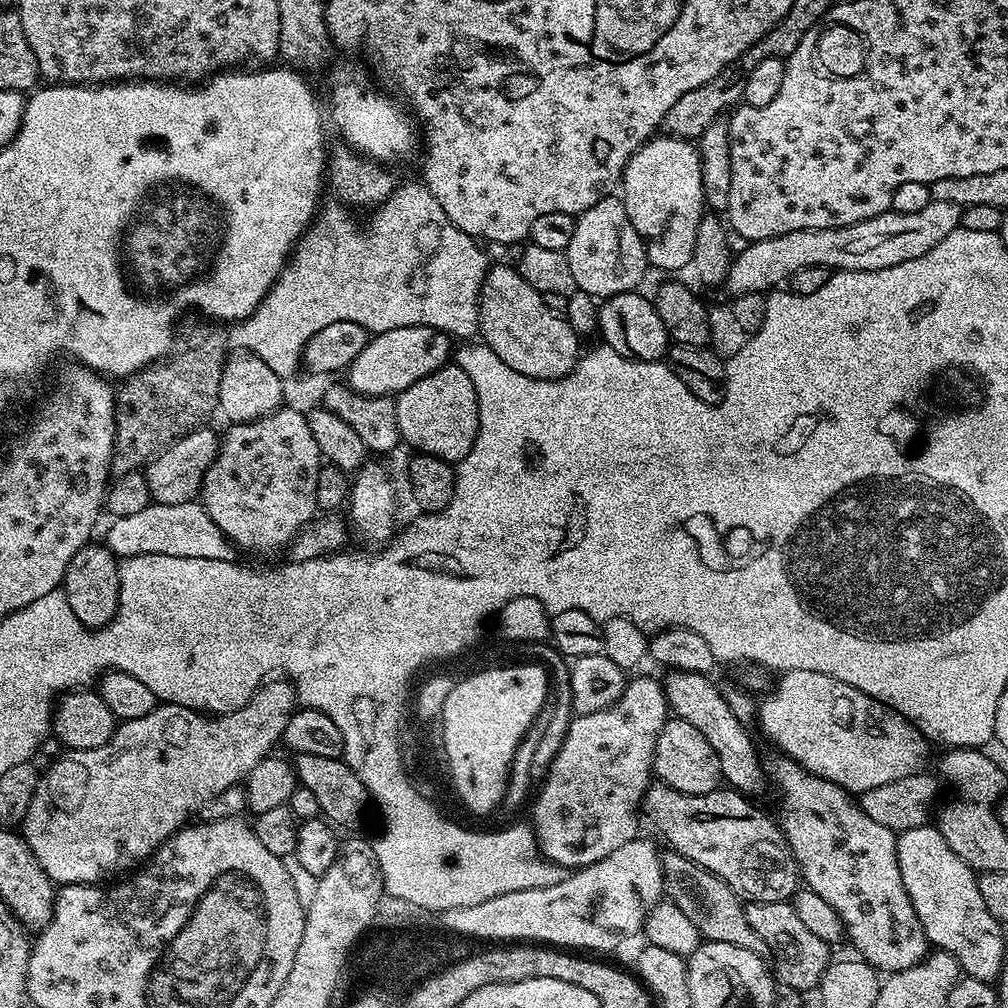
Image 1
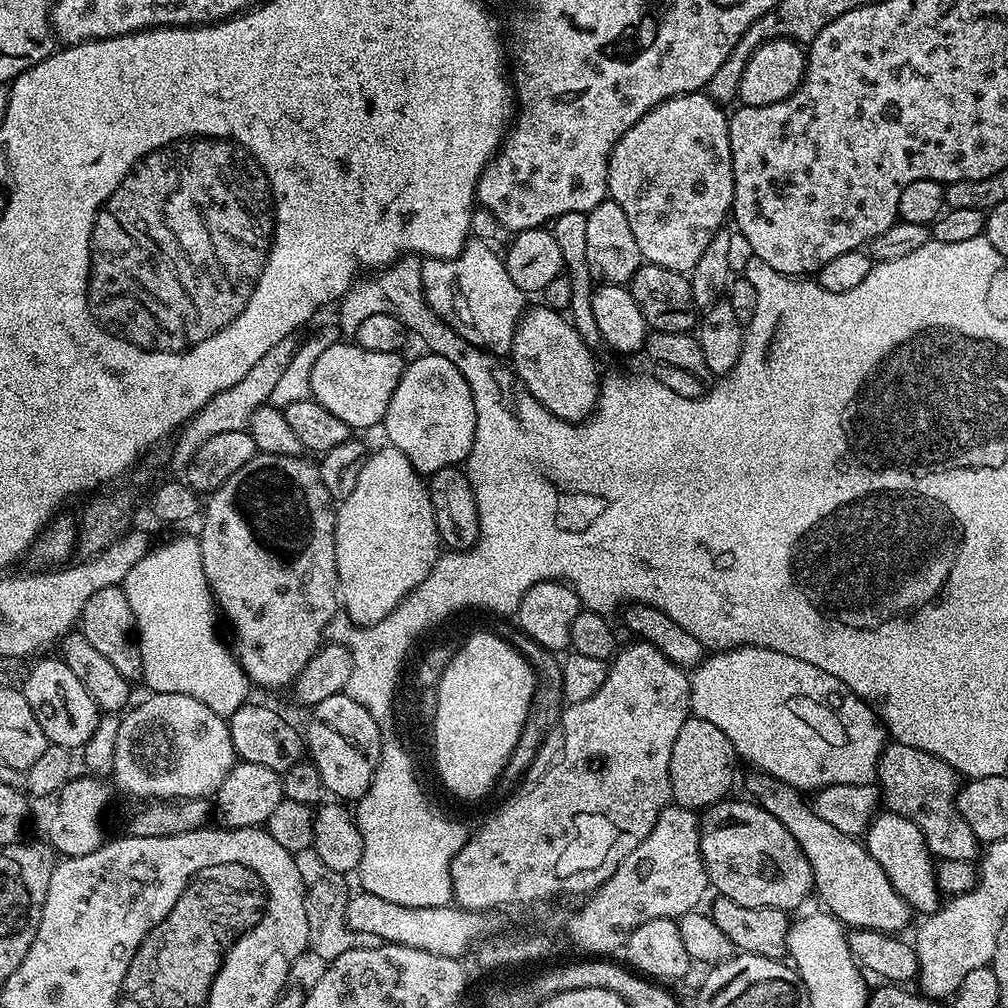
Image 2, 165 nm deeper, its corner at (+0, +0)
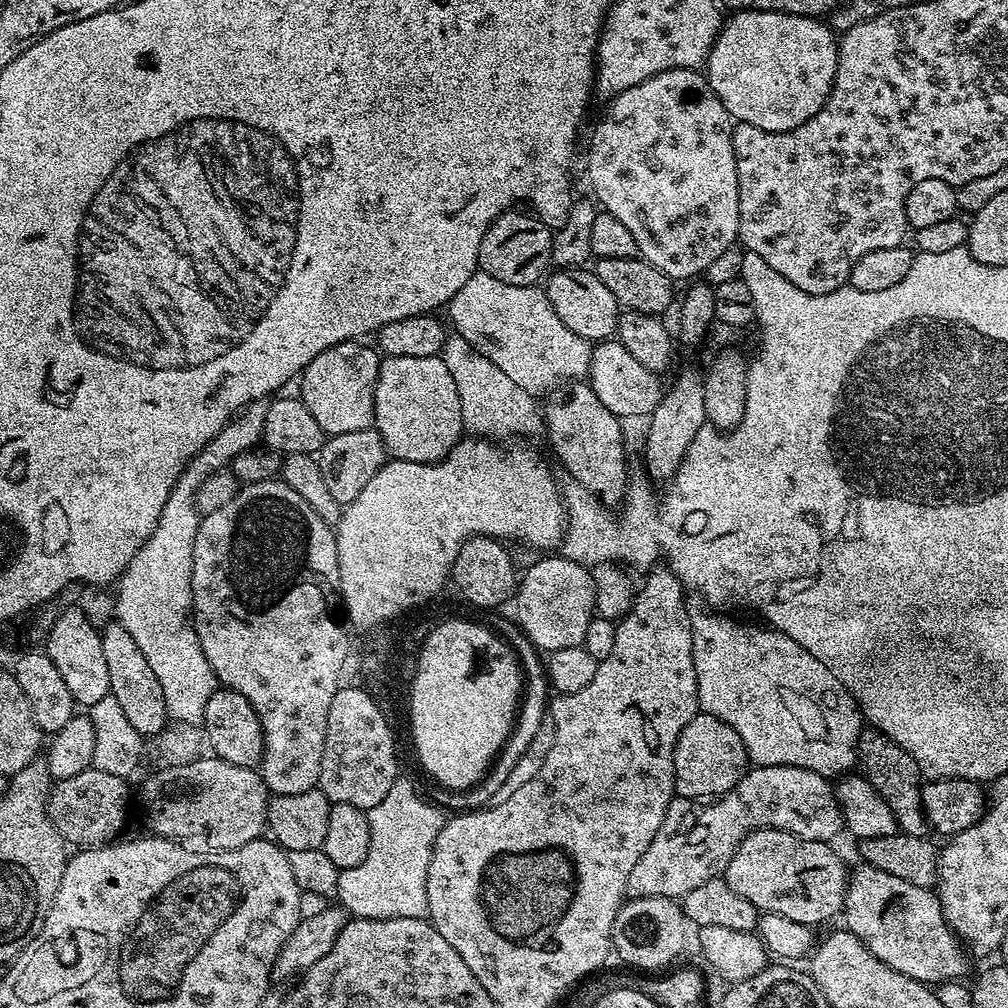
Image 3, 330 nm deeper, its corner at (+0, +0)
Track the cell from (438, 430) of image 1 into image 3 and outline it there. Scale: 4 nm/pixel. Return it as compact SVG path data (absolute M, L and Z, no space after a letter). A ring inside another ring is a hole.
M384 356L378 370L374 410L374 427L382 434L384 451L398 460L434 464L444 459L465 435L458 386L454 386L454 377L439 356Z

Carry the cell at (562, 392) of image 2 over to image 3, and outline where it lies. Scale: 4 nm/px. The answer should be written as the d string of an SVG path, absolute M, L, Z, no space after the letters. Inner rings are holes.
M583 379L565 382L547 393L548 405L543 405L542 420L546 425L546 436L552 443L552 452L560 459L560 464L573 476L575 483L586 489L605 506L623 505L625 495L630 487L628 480L628 464L624 461L624 432L620 429L621 417L610 414L602 402L598 402L598 394L594 394L592 385Z

